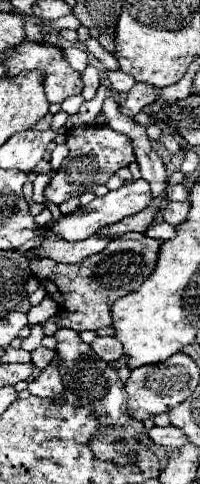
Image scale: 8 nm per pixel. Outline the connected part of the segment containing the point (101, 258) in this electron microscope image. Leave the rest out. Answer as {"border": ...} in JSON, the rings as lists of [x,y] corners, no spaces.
{"border":[[[127,232],[107,244],[105,250],[89,256],[83,262],[77,264],[57,264],[53,260],[39,260],[33,262],[31,274],[39,278],[41,286],[47,290],[47,296],[51,296],[61,312],[67,312],[63,320],[49,318],[43,328],[45,334],[51,336],[57,328],[73,328],[77,332],[83,330],[99,330],[113,326],[111,306],[117,298],[123,298],[131,292],[135,292],[155,270],[157,258],[159,258],[161,240],[143,236],[141,232]]]}

